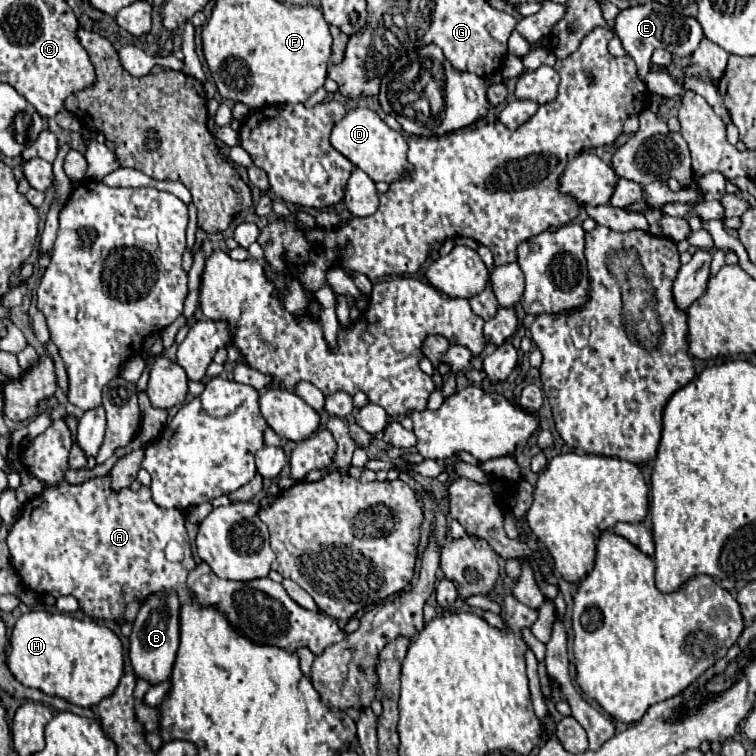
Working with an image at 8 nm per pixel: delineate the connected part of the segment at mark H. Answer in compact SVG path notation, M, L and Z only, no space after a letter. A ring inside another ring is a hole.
M31 610L23 614L13 626L7 666L15 676L15 680L19 680L27 688L37 688L49 696L63 698L77 706L93 708L105 696L113 694L113 688L117 688L123 676L123 644L113 630L109 630L105 624L97 624L95 620L83 622L61 612Z

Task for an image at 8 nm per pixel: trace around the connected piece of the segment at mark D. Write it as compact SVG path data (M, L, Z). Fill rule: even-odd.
M353 108L349 110L335 126L329 136L331 146L341 152L347 160L351 160L357 168L367 172L375 182L395 182L403 178L403 174L411 168L407 162L407 142L401 132L391 130L377 112L369 108Z

